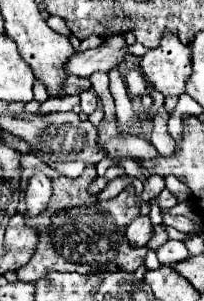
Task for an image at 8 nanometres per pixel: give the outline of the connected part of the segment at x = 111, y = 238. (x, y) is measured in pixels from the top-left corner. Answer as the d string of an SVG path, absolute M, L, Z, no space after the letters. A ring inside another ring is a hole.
M21 155L22 179L20 190L24 201L27 181L37 171L43 171L53 181L53 193L49 201L49 225L33 225L39 231L39 245L31 261L17 271L17 277L25 283L35 283L39 277L51 271L77 271L77 273L99 273L99 271L135 271L145 263L147 249L135 249L129 245L125 231L127 225L139 215L139 199L135 191L127 187L115 199L99 201L97 195L87 191L91 179L97 175L83 173L83 177L71 179L57 171L51 171L43 161L33 155Z

